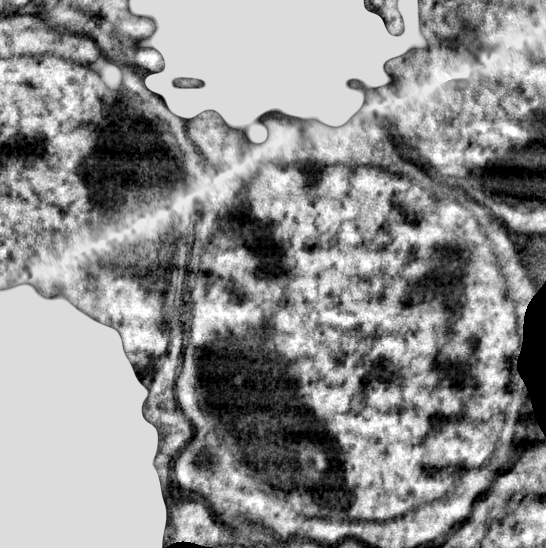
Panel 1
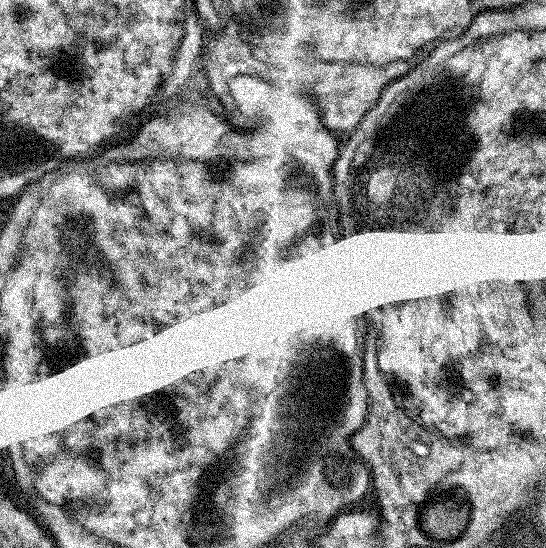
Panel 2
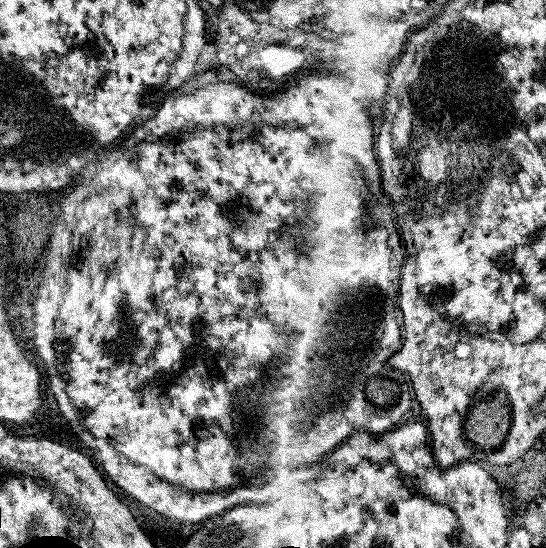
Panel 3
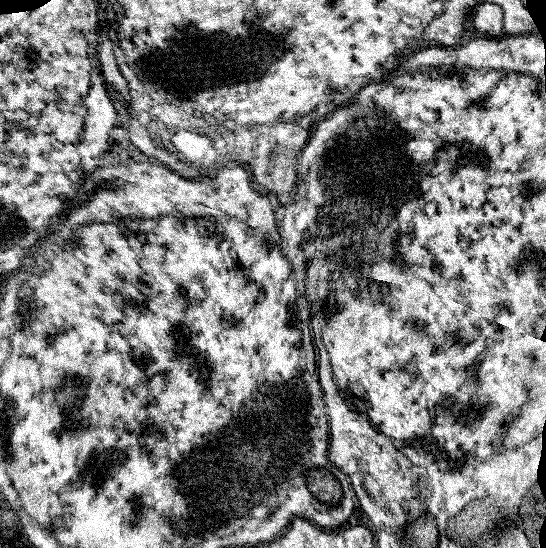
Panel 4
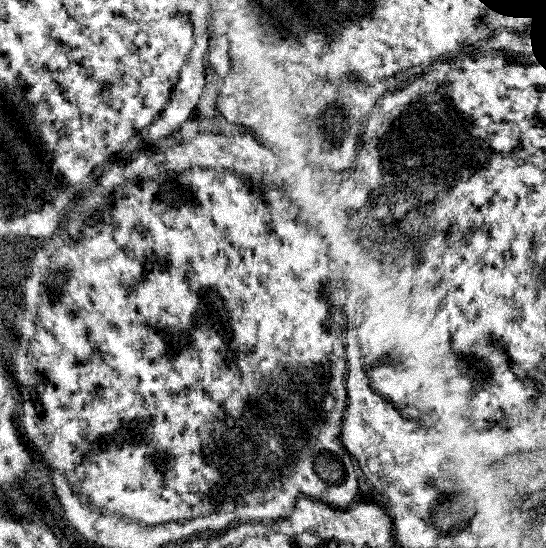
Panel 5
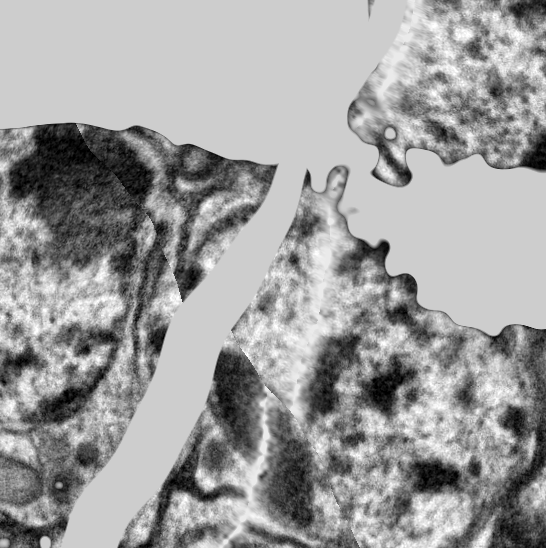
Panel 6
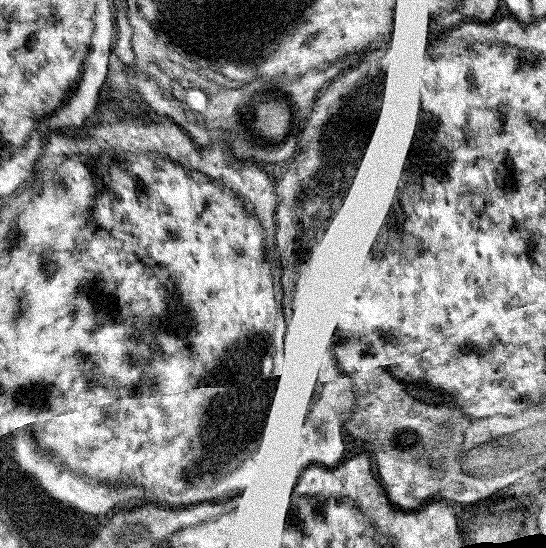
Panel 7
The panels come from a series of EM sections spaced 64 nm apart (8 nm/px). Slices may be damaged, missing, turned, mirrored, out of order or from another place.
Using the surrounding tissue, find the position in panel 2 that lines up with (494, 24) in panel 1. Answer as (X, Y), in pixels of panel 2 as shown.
(55, 27)

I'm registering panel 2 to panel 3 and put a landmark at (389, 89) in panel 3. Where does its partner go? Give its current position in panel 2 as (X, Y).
(360, 125)

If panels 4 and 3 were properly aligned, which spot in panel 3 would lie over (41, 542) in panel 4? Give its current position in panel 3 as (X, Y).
(99, 447)

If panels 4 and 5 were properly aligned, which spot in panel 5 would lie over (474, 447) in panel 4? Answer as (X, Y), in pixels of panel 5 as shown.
(501, 409)

